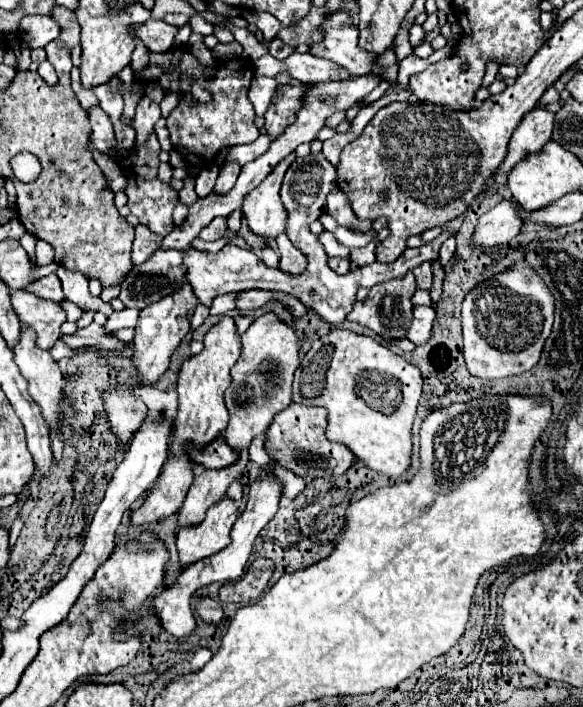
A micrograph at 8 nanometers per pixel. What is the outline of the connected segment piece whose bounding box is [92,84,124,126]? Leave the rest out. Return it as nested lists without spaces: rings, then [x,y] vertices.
[[[100,84],[100,86],[92,88],[92,90],[96,92],[96,98],[98,98],[98,102],[100,102],[100,108],[110,116],[112,126],[114,126],[116,122],[122,122],[120,116],[122,116],[124,100],[122,100],[120,96],[114,96],[112,92],[108,92],[108,90],[106,90],[106,84]]]

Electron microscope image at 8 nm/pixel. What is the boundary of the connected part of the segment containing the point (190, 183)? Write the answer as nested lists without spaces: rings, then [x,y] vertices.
[[[186,176],[184,180],[184,186],[182,186],[182,190],[178,192],[178,196],[180,196],[180,200],[184,202],[184,204],[192,204],[198,196],[196,196],[196,192],[194,192],[194,178],[192,176]]]

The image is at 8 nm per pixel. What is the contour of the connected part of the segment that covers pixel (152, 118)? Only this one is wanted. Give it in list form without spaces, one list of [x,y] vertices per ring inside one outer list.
[[[144,96],[136,106],[136,116],[132,122],[138,144],[142,144],[154,132],[154,124],[158,122],[158,118],[160,118],[160,106]]]

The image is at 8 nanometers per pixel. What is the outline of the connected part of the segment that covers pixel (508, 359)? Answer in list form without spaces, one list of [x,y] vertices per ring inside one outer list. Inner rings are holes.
[[[518,262],[508,272],[478,284],[462,302],[464,358],[470,374],[496,380],[530,370],[540,358],[552,322],[552,294],[528,264]]]

